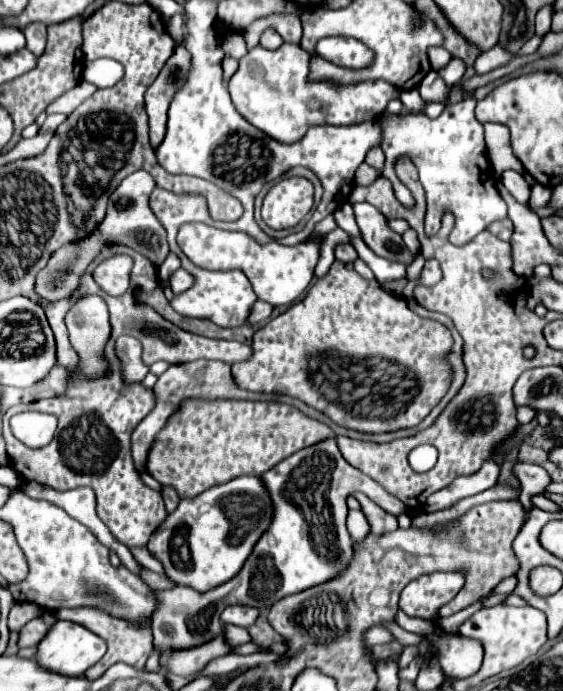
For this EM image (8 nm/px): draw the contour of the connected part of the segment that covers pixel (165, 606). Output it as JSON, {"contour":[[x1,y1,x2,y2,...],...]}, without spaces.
{"contour":[[331,437,293,453,261,477,271,491,271,499,275,499,275,519,267,535,255,545,255,551,249,555,239,575,207,593,181,585,167,591,153,589,157,601,153,611,153,647,159,655,193,649,207,643,207,639,223,637,221,613,227,605,241,603,269,611,273,603,287,595,339,577,349,567,355,553,353,539,349,539,345,527,345,499,349,493,363,491,391,515,401,515,407,509,399,499,385,493,377,481,351,467]]}

